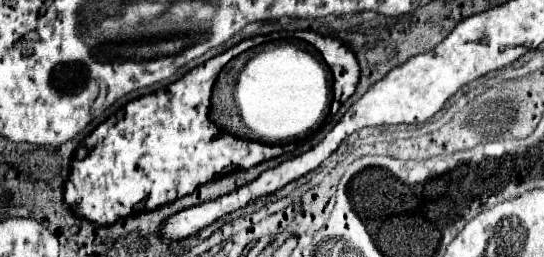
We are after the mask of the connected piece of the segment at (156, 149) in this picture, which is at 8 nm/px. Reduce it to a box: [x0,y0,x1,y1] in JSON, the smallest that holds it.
[64,38,286,226]

